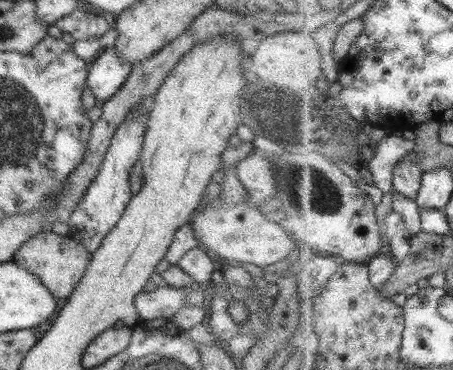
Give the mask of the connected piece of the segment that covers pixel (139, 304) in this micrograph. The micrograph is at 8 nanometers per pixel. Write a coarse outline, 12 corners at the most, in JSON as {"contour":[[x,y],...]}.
{"contour":[[170,286],[139,292],[140,320],[169,318],[186,306],[189,290]]}

